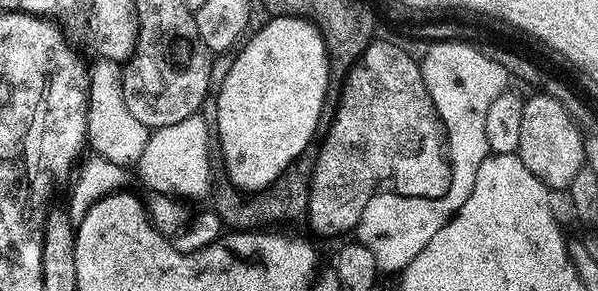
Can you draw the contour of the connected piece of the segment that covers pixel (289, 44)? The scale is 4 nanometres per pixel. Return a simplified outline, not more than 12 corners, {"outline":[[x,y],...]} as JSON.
{"outline":[[278,16],[217,91],[232,184],[274,187],[332,85],[313,23]]}

